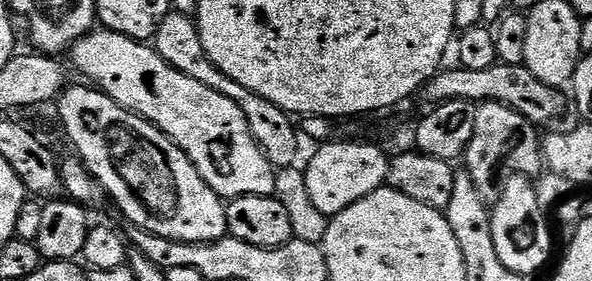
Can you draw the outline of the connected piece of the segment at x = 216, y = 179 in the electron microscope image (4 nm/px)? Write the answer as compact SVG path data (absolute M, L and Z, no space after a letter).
M94 29L85 37L74 42L71 47L73 66L94 87L104 92L111 100L115 100L123 108L135 111L141 118L155 124L171 141L195 164L199 176L207 180L211 189L220 194L222 199L232 200L248 194L268 194L275 192L275 167L265 159L261 145L251 136L251 128L243 116L243 112L227 96L199 84L199 80L191 80L191 76L180 74L171 64L159 57L152 45L137 42L113 30Z

